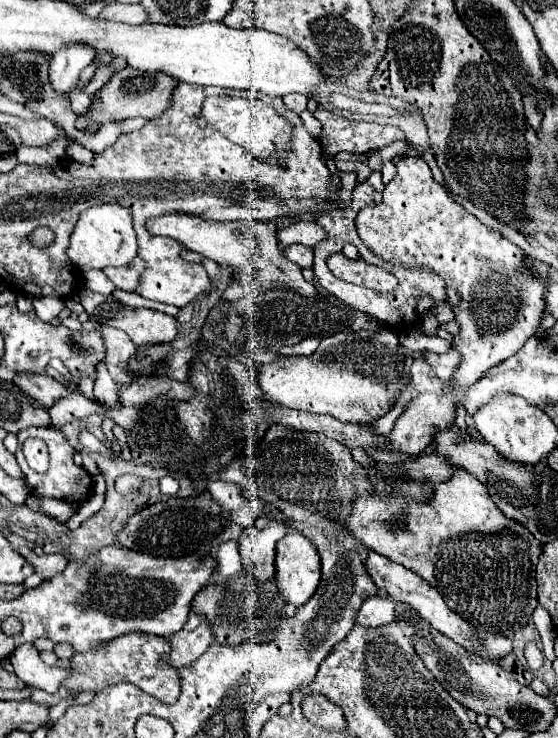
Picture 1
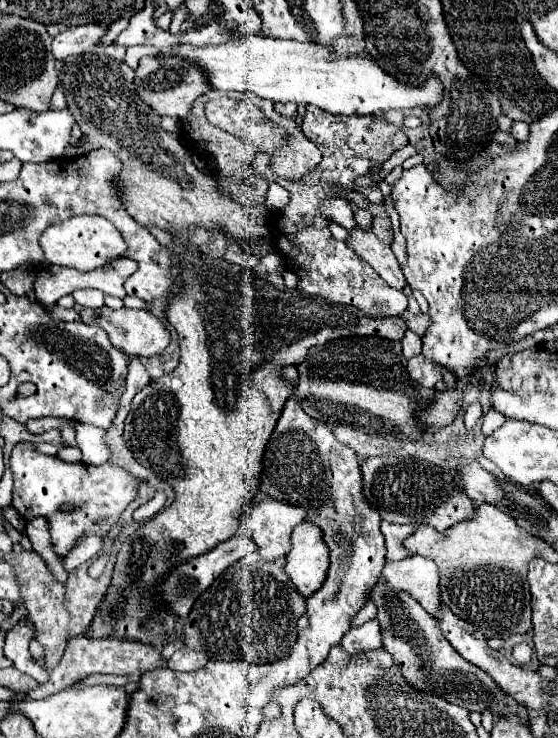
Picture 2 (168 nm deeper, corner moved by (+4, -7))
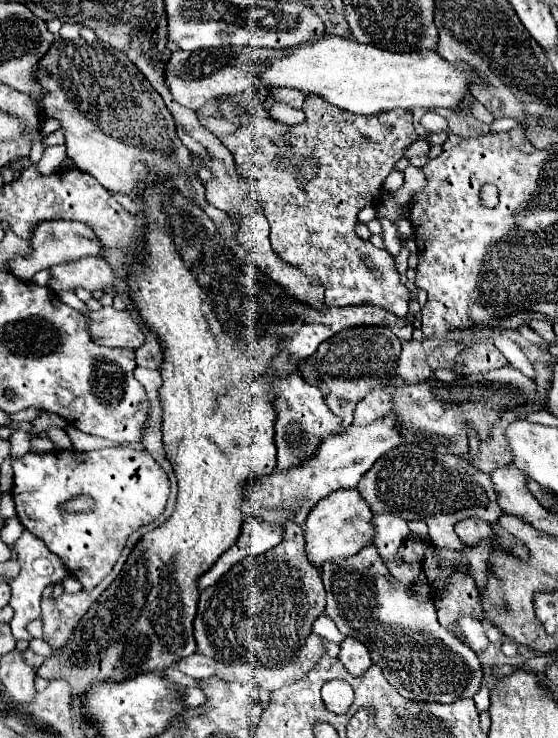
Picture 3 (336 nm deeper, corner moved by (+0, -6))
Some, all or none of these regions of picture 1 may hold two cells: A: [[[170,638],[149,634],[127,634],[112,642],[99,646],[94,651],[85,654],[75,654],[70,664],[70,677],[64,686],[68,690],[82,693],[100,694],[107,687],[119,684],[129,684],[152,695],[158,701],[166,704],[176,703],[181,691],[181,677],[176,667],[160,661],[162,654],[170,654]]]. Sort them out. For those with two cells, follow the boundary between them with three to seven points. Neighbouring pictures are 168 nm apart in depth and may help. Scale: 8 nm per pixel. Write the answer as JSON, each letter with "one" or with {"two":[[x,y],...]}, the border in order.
{"A":"one"}

